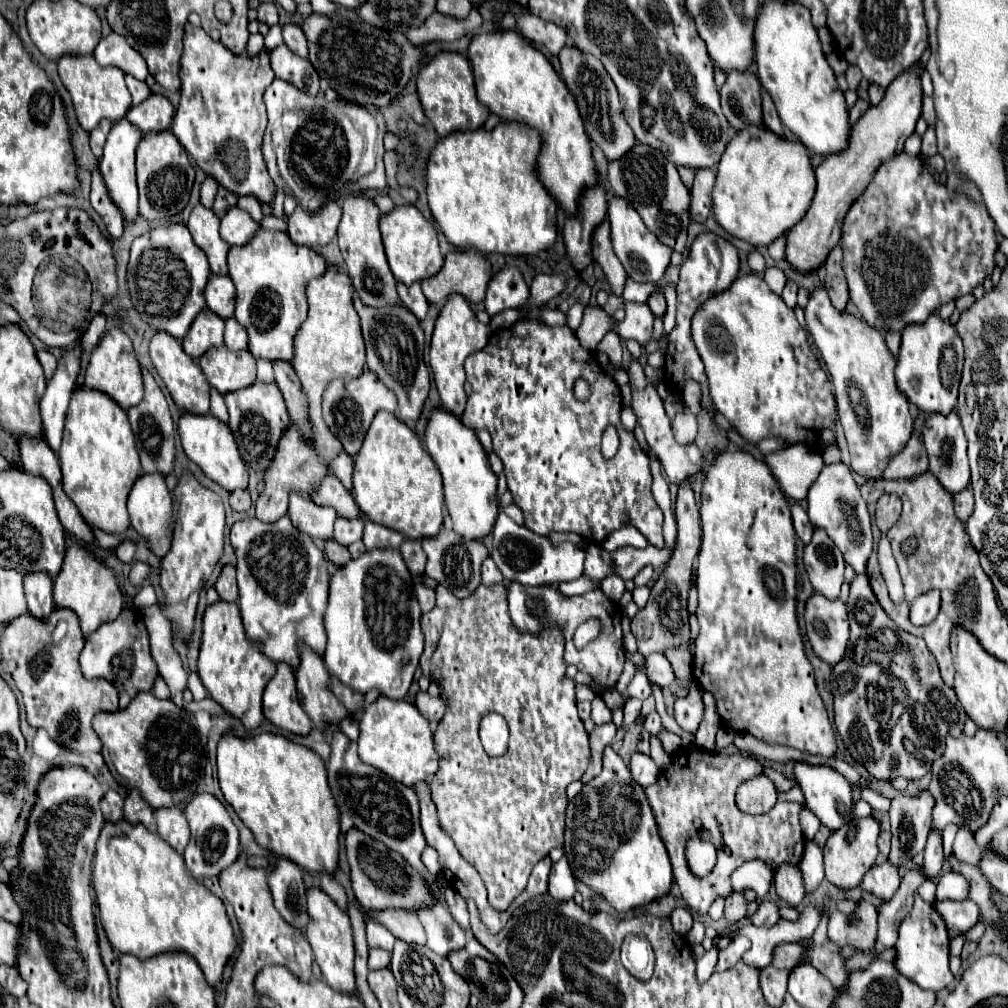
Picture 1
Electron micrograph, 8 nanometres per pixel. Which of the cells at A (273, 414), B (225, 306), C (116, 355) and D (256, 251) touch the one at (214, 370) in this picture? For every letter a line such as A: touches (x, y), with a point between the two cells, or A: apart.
A: touches (240, 389)
B: apart
C: apart
D: touches (251, 354)

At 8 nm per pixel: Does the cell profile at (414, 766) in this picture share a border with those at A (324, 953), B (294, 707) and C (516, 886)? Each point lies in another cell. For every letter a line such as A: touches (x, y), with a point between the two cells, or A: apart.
A: apart
B: apart
C: touches (438, 757)

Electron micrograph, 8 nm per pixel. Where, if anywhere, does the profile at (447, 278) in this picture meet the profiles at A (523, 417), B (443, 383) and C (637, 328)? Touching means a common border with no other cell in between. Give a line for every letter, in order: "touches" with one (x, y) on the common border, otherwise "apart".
A: apart
B: touches (458, 294)
C: apart

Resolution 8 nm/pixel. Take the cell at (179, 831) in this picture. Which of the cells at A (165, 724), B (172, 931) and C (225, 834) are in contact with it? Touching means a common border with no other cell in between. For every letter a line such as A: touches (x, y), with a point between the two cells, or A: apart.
A: touches (168, 806)
B: touches (168, 844)
C: touches (188, 828)

